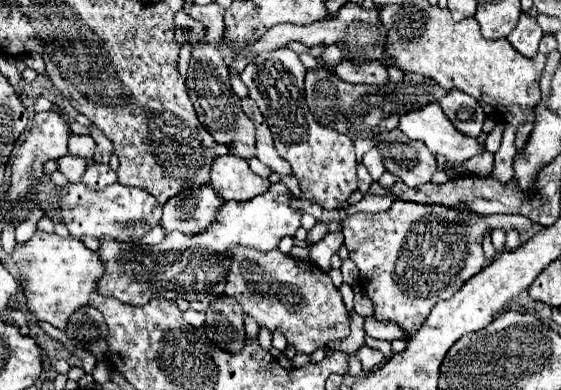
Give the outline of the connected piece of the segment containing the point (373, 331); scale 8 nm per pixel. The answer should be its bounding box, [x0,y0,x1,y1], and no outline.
[365,316,405,340]

